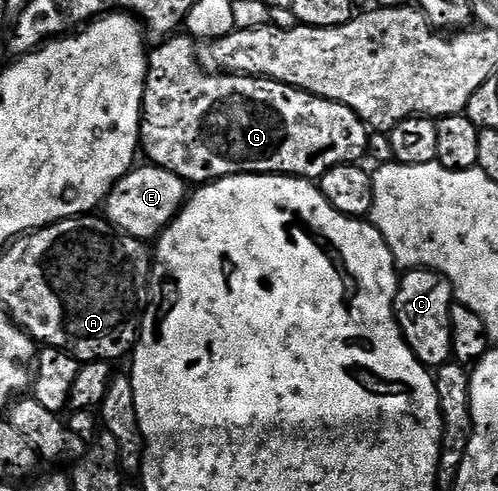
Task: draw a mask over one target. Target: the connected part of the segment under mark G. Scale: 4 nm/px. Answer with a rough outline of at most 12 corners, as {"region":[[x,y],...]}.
{"region":[[151,48],[145,160],[201,187],[361,162],[347,105]]}

